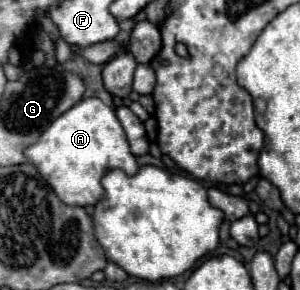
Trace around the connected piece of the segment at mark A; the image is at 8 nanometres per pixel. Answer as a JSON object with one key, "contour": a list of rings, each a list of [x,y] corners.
{"contour":[[[98,97],[78,101],[66,113],[50,123],[40,139],[24,149],[28,161],[38,169],[42,179],[56,191],[66,205],[94,205],[102,199],[102,175],[110,169],[122,169],[126,175],[138,171],[136,157],[130,153],[126,135],[114,109],[104,105]]]}

